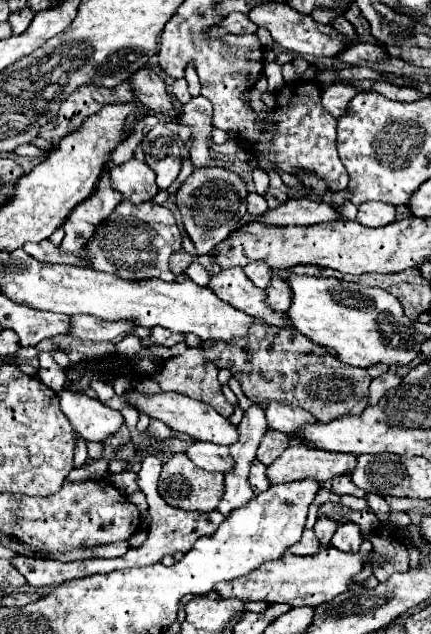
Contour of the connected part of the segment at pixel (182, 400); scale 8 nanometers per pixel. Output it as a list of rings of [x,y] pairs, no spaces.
[[[128,389],[128,391],[124,391],[124,395],[126,395],[126,401],[134,409],[138,409],[138,413],[146,413],[152,419],[160,419],[170,429],[188,433],[198,441],[210,441],[210,443],[218,443],[218,445],[232,445],[238,441],[238,429],[234,425],[230,425],[226,417],[222,417],[220,413],[216,413],[210,405],[206,405],[202,401],[194,401],[194,399],[180,395],[180,393],[146,395],[146,393],[140,393],[136,389]]]

